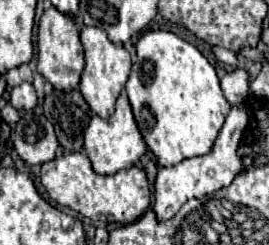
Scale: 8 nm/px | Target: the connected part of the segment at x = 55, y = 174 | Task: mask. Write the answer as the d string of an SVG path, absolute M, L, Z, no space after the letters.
M84 151L44 163L40 179L50 199L70 207L92 223L132 223L150 207L150 183L144 169L134 165L114 175L98 175Z

